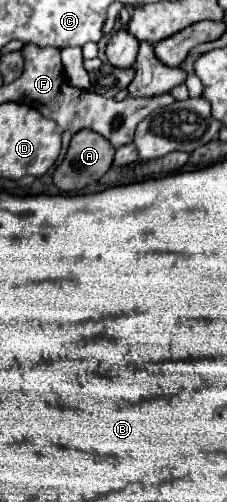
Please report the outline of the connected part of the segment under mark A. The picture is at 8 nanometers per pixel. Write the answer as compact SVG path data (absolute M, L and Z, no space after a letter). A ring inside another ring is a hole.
M95 131L73 135L63 163L53 173L53 183L65 193L81 191L101 179L113 161L113 145Z

